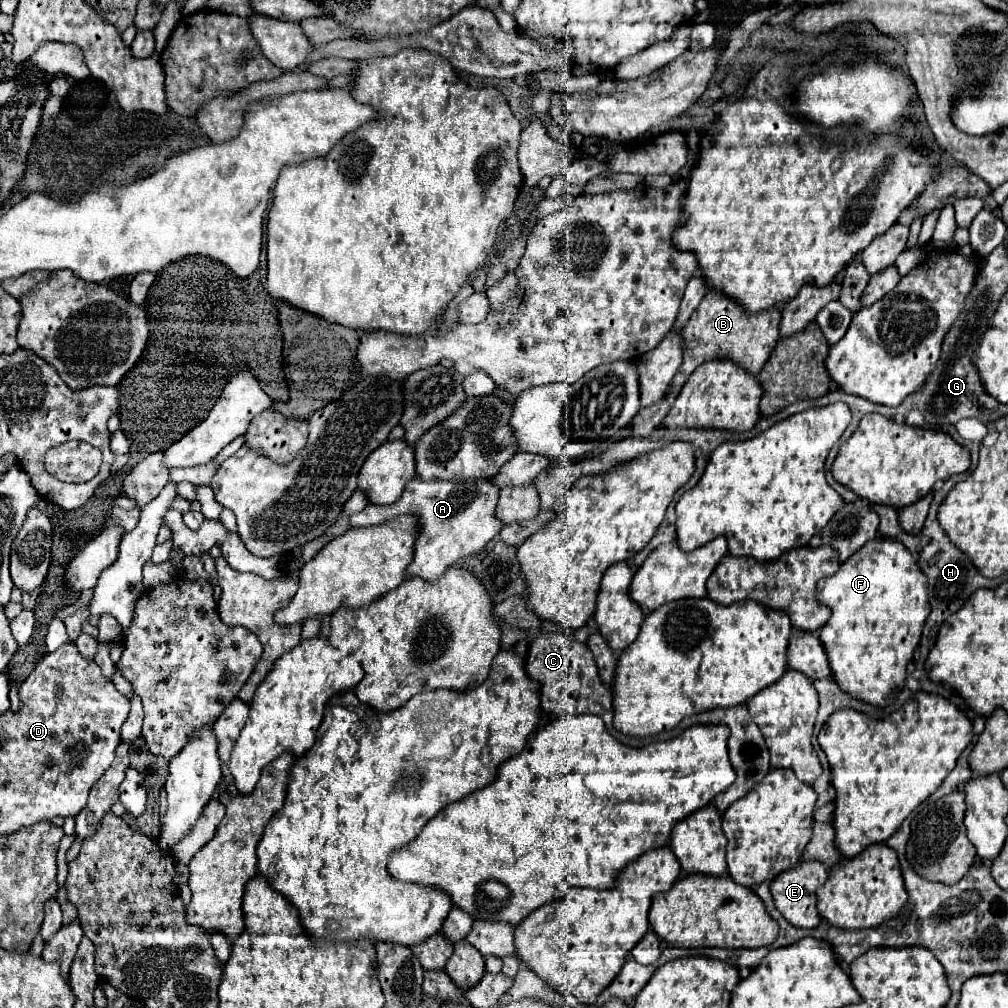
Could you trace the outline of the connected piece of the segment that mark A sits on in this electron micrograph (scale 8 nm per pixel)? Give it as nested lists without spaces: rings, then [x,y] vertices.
[[[412,478],[404,494],[398,502],[390,506],[374,506],[368,504],[362,512],[350,516],[350,528],[362,528],[362,526],[378,526],[382,522],[390,522],[396,516],[412,514],[418,516],[418,536],[414,544],[414,556],[410,566],[406,568],[408,576],[418,576],[426,582],[436,582],[446,568],[456,566],[466,556],[472,556],[474,552],[480,552],[498,532],[500,524],[494,520],[494,506],[498,488],[492,488],[488,480],[476,478],[476,480],[462,480],[462,482],[450,482],[450,480],[420,480]]]

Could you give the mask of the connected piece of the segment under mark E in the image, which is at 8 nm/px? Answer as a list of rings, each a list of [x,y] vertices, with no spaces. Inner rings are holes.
[[[802,860],[796,868],[782,872],[780,876],[776,876],[776,880],[770,882],[770,892],[776,908],[792,926],[816,928],[820,924],[820,916],[816,912],[816,892],[826,884],[826,880],[828,880],[828,868],[824,864]]]

